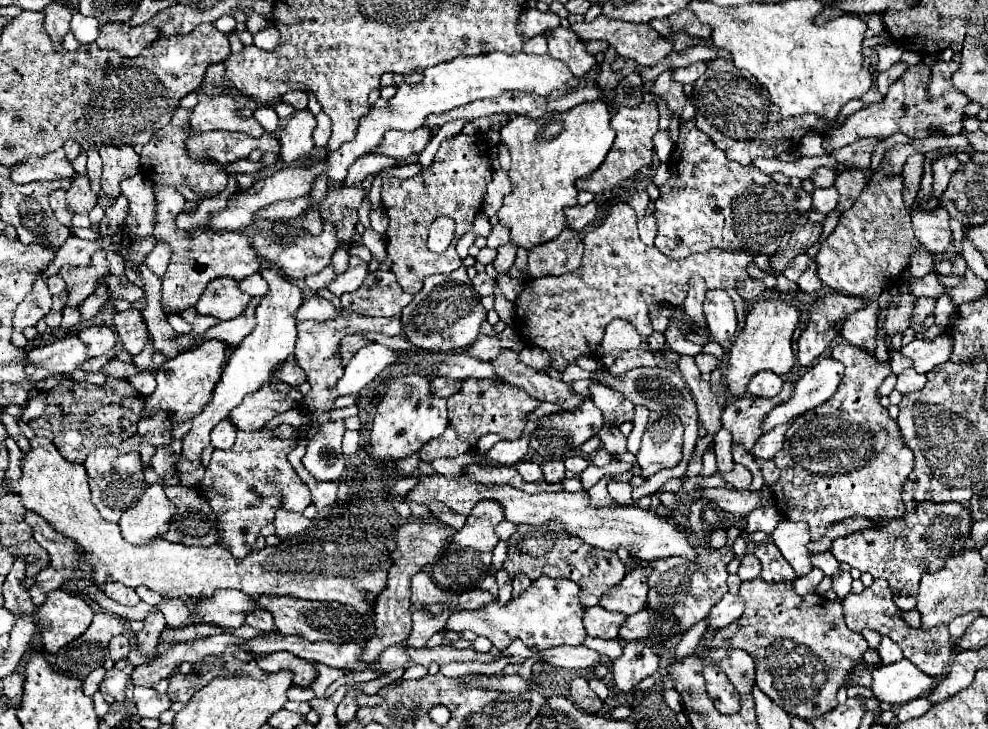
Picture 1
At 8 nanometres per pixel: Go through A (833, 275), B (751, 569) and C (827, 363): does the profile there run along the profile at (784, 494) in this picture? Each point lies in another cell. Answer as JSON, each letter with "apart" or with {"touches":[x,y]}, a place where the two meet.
{"A":{"touches":[859,347]},"B":"apart","C":{"touches":[836,387]}}

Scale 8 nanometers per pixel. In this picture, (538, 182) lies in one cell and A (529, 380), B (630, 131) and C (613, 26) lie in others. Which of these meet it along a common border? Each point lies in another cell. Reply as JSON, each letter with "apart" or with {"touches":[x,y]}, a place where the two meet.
{"A":"apart","B":{"touches":[606,155]},"C":"apart"}

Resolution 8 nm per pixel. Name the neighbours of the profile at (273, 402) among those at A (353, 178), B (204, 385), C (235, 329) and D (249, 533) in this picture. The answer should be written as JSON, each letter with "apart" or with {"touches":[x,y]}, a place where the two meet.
{"A":"apart","B":"apart","C":"apart","D":{"touches":[249,431]}}

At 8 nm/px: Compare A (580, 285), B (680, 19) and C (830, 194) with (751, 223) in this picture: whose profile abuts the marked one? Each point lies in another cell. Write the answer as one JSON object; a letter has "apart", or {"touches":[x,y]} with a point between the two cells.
{"A":{"touches":[700,252]},"B":"apart","C":{"touches":[811,202]}}

